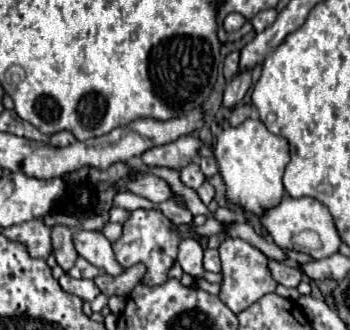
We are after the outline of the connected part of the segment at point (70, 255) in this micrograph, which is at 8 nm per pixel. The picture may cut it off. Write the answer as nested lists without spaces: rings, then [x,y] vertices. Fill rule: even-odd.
[[[61,224],[53,226],[53,234],[51,234],[51,238],[53,238],[53,256],[65,272],[72,268],[75,260],[79,258],[79,254],[75,252],[71,236],[73,236],[73,232],[67,226],[61,226]]]

